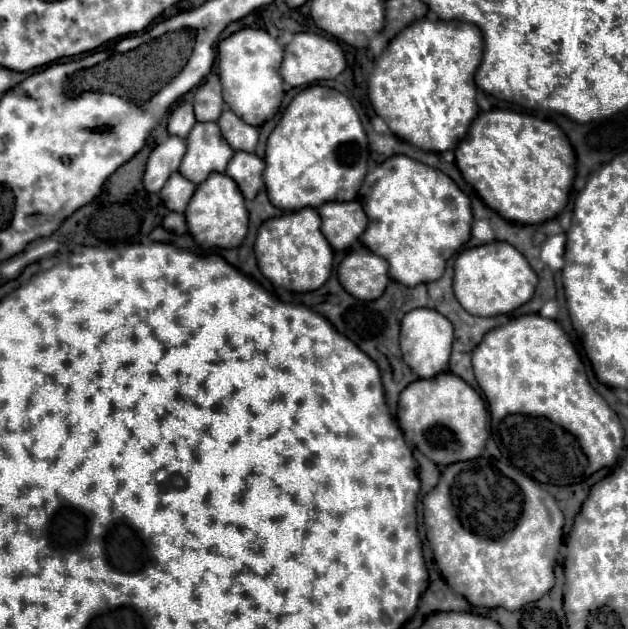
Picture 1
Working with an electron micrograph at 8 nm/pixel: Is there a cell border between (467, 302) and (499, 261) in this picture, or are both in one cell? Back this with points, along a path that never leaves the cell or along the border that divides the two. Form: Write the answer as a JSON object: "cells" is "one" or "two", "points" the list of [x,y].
{"cells":"one","points":[[471,287],[491,281]]}

